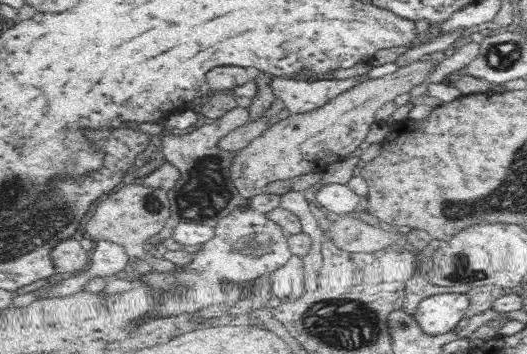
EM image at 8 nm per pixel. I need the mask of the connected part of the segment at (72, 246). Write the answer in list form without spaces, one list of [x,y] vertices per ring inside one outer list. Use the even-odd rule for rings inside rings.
[[[67,238],[58,242],[50,250],[50,259],[54,264],[57,275],[74,273],[84,270],[90,261],[90,252],[81,247],[81,243],[74,238]]]

